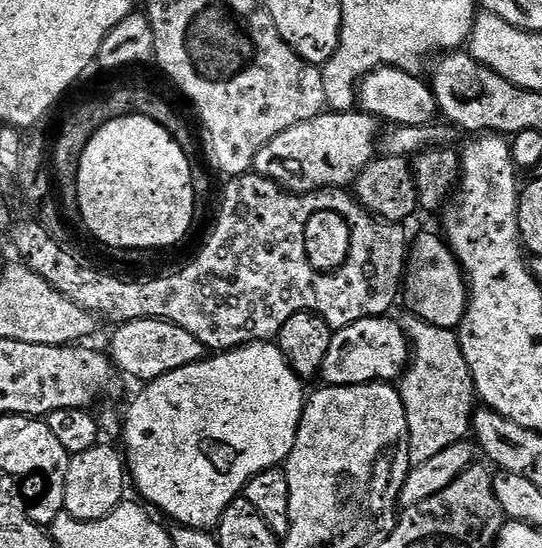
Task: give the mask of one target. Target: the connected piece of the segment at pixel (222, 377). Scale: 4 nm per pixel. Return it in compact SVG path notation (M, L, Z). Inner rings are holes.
M272 341L266 343L247 343L245 347L236 347L233 351L221 351L219 353L213 354L211 357L205 357L199 359L196 363L186 365L182 369L174 369L174 373L166 373L162 377L158 377L157 379L151 380L151 382L149 382L147 386L145 386L148 388L146 388L145 391L142 392L141 395L133 401L132 408L130 408L128 411L128 416L125 414L122 419L122 436L124 435L125 447L123 447L123 450L126 452L126 471L127 474L130 476L131 482L133 479L133 481L136 482L137 489L140 490L141 497L139 496L139 498L143 500L145 504L151 505L153 508L155 508L157 512L159 512L158 510L165 511L165 513L173 519L171 521L173 524L182 527L194 527L197 529L215 528L217 524L219 524L220 518L222 518L223 515L226 513L226 509L230 506L231 503L233 503L235 499L237 499L241 492L243 492L244 487L253 479L255 475L257 475L258 473L262 473L263 471L265 471L266 469L270 469L271 467L280 467L281 465L287 464L288 458L290 457L290 453L294 449L294 441L298 437L298 429L300 428L300 422L302 421L302 417L304 416L306 391L304 395L303 386L305 387L305 384L302 382L300 376L294 373L294 369L286 361L286 357L280 351L279 346L277 346L277 344Z

